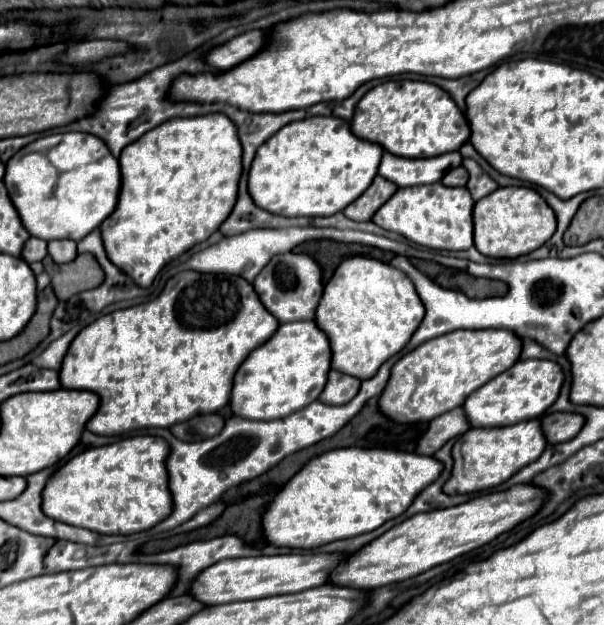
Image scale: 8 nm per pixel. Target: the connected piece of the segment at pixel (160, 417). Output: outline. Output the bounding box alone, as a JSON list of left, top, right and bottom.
[59,271,279,435]

